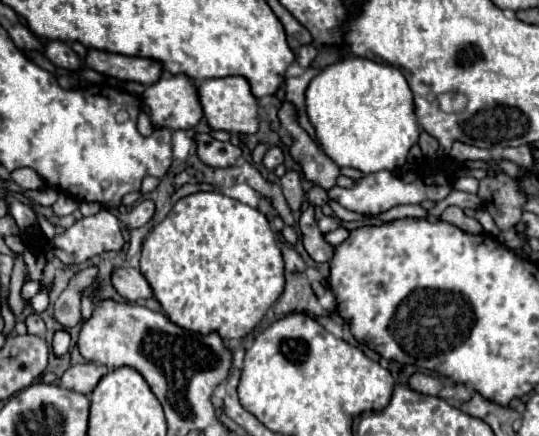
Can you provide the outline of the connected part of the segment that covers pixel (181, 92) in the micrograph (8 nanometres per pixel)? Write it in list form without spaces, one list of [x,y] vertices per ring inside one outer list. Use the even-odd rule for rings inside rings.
[[[164,74],[156,84],[150,84],[144,90],[142,102],[150,110],[154,128],[188,130],[202,118],[196,88],[186,76]]]

